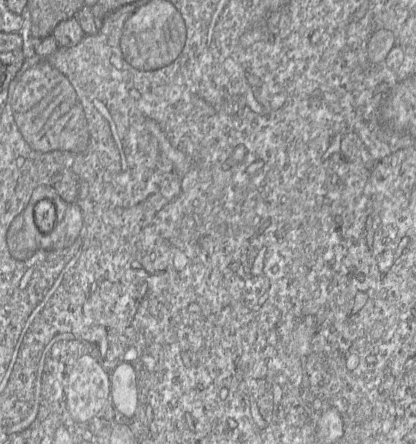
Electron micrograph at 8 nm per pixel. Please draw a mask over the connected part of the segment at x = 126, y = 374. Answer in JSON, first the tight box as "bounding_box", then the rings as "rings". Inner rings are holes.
{"bounding_box":[110,364,137,417],"rings":[[[130,364],[119,365],[111,373],[110,403],[127,417],[132,417],[137,405],[136,375]]]}

